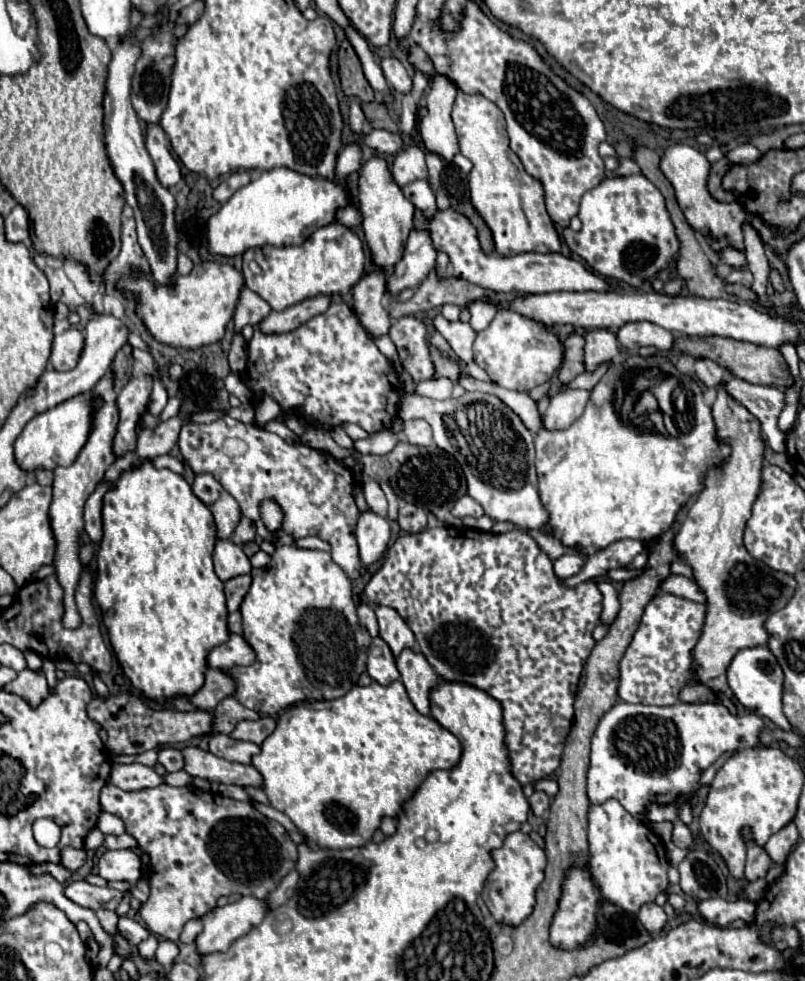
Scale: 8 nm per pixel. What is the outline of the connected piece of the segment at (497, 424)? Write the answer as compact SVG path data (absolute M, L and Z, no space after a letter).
M466 392L460 400L432 400L420 394L406 394L398 404L398 416L402 420L410 420L412 416L416 416L432 426L434 442L442 450L458 458L468 480L468 494L480 502L486 516L496 522L510 522L520 530L544 530L544 526L548 524L548 512L538 496L538 480L534 470L534 436L504 402L484 392Z

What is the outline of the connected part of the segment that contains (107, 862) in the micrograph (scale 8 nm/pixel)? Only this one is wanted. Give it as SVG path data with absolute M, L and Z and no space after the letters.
M106 850L98 860L98 874L106 880L126 880L134 884L140 878L140 858L132 850Z

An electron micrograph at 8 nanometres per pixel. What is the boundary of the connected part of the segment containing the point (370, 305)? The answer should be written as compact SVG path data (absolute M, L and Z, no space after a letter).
M370 262L364 278L354 286L352 296L354 296L354 312L369 336L382 336L389 333L390 318L386 314L386 308L382 306L384 298L384 284L386 284L386 274L384 270Z

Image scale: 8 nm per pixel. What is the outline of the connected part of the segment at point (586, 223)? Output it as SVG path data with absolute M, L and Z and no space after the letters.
M642 174L638 176L626 176L626 178L606 178L596 188L584 192L580 202L578 218L582 220L582 230L575 232L569 227L562 232L562 238L566 246L576 252L592 272L596 272L602 278L612 278L618 282L624 282L632 288L640 288L646 280L654 278L660 270L664 270L678 254L678 236L674 232L674 224L670 220L670 214L664 204L664 196L660 190Z

